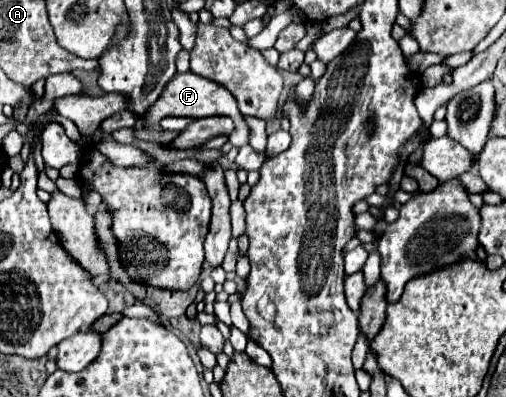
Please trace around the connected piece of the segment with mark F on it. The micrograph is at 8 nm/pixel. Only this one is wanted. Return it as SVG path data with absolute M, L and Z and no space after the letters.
M191 71L187 73L177 73L165 87L163 95L155 101L155 103L148 109L143 121L146 126L157 125L167 115L175 115L175 117L209 117L209 115L227 115L235 121L235 133L231 135L231 143L235 147L243 147L249 139L249 127L245 125L239 107L235 103L235 97L223 87L217 85L215 81L207 81Z

